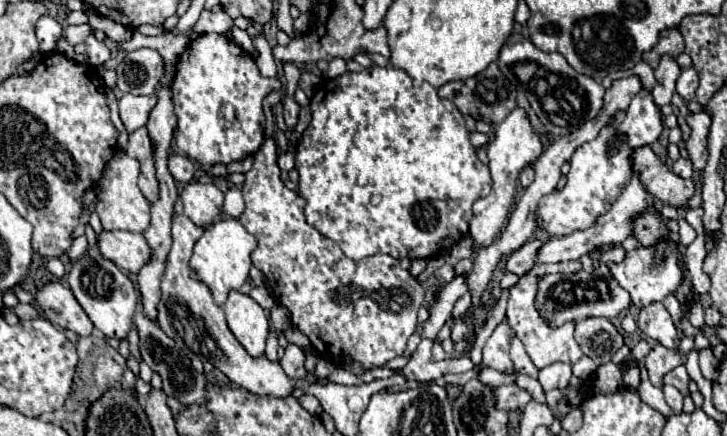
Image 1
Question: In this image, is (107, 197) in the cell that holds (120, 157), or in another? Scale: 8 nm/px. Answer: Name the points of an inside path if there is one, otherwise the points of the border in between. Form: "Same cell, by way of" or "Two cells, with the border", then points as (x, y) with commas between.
Same cell, by way of (108, 177)

